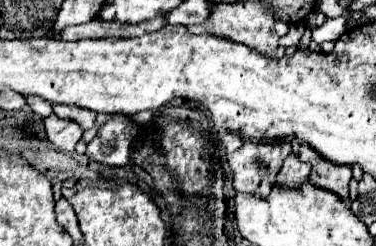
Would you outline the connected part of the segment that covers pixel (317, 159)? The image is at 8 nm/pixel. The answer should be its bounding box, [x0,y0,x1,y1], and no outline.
[300,144,352,200]

